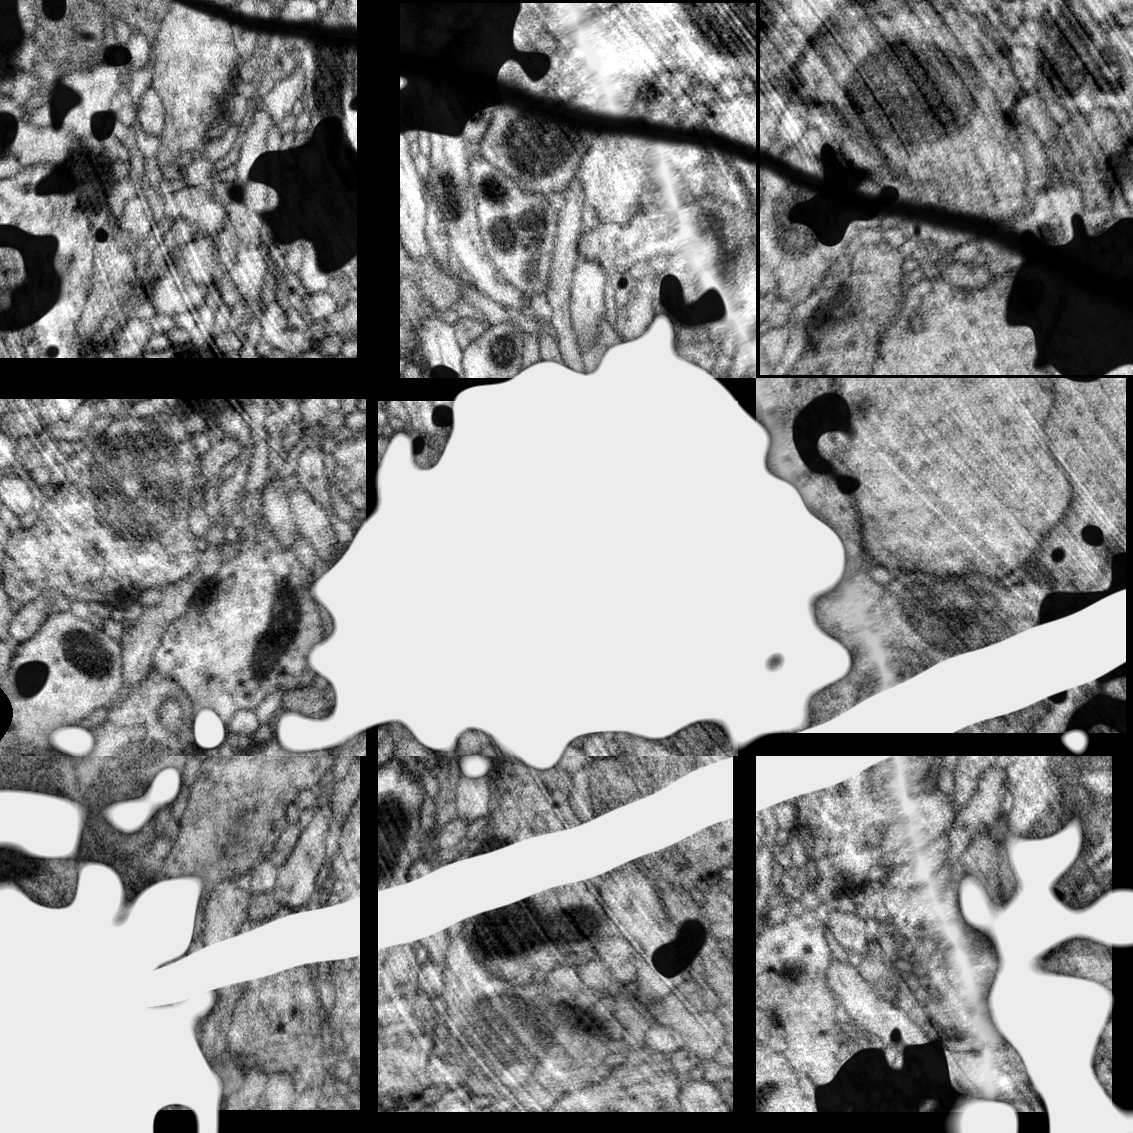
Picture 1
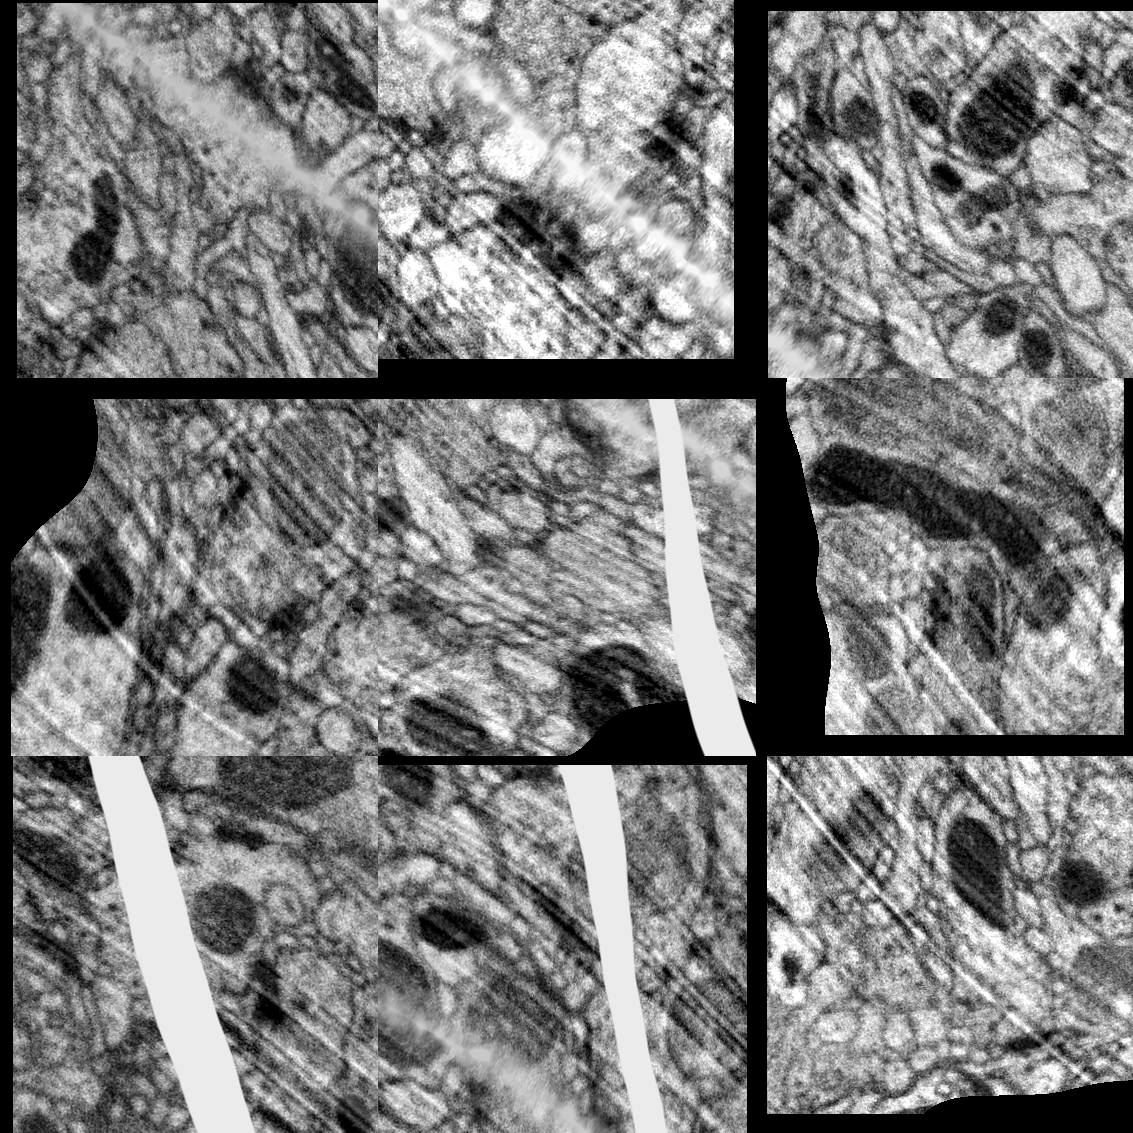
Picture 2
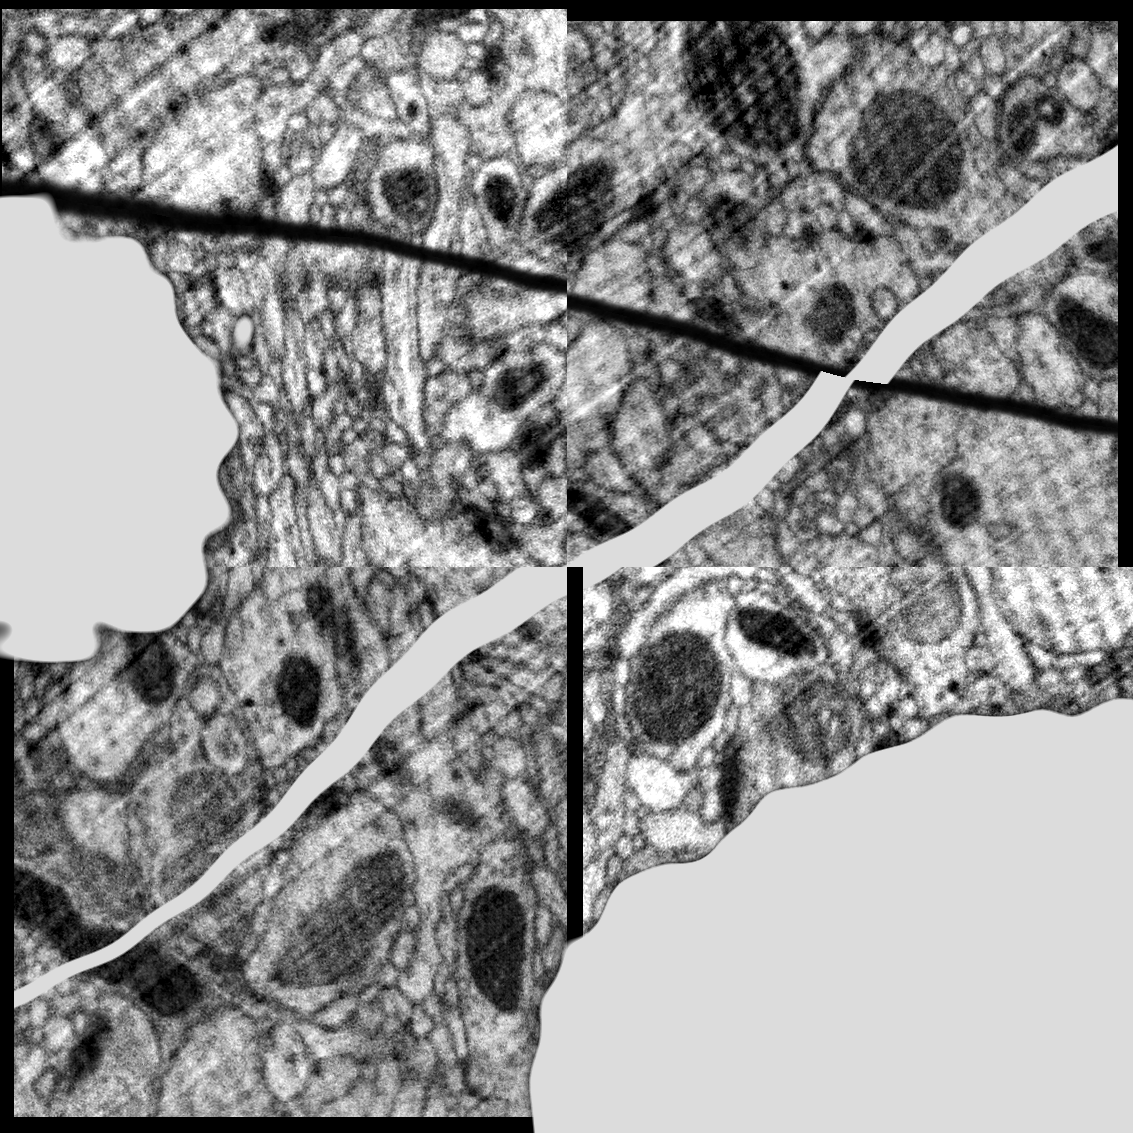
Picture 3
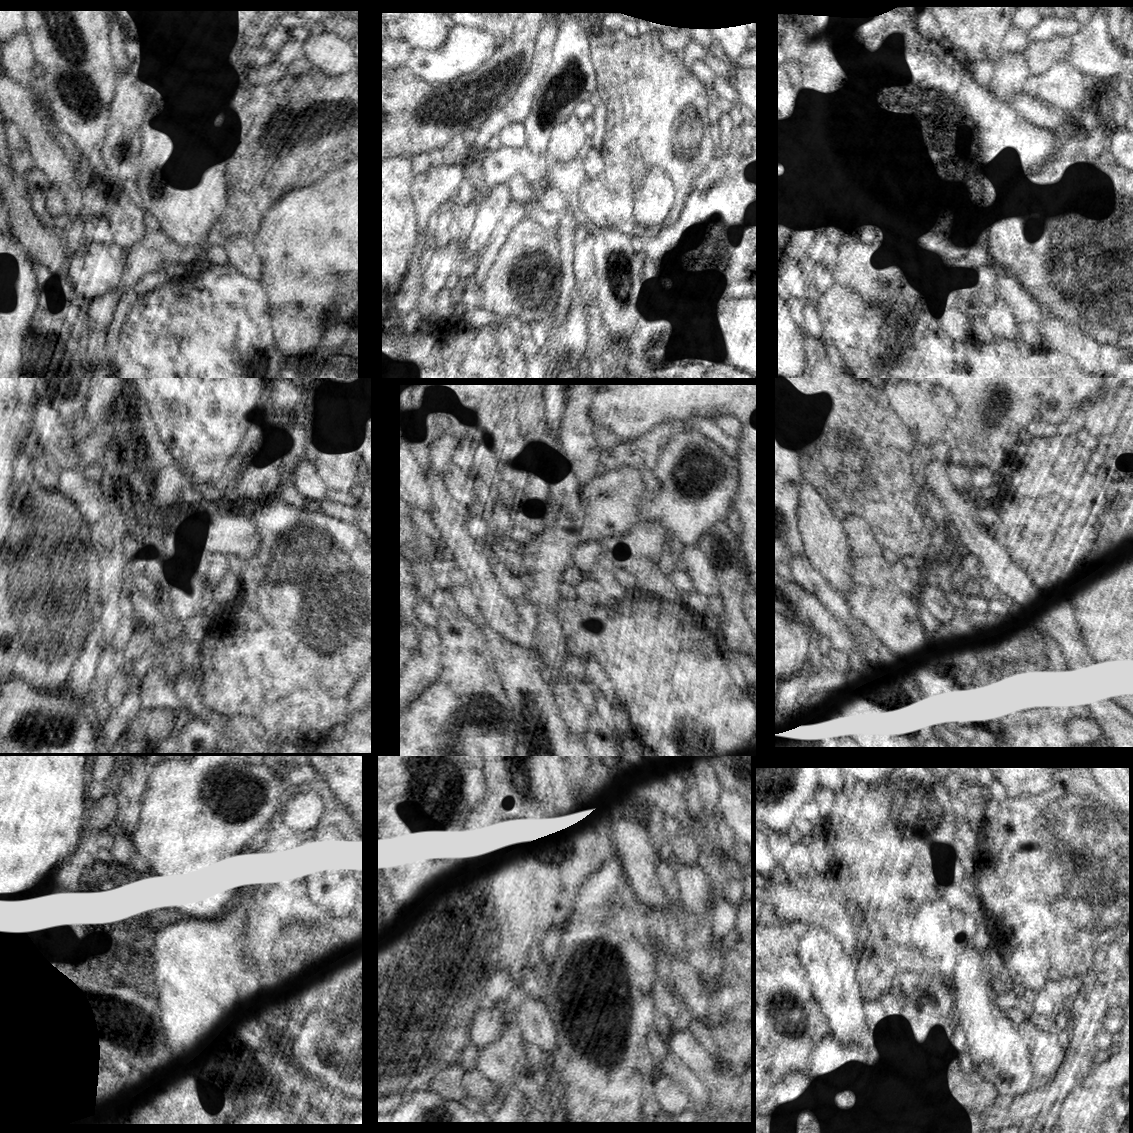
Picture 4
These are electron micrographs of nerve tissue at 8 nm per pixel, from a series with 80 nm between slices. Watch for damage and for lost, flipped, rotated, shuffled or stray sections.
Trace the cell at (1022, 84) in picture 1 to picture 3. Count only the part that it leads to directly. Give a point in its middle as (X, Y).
(987, 111)

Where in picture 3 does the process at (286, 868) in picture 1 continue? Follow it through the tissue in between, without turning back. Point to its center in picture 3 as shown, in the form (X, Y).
(449, 817)

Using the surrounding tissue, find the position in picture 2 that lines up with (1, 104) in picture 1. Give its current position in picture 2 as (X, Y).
(429, 181)

